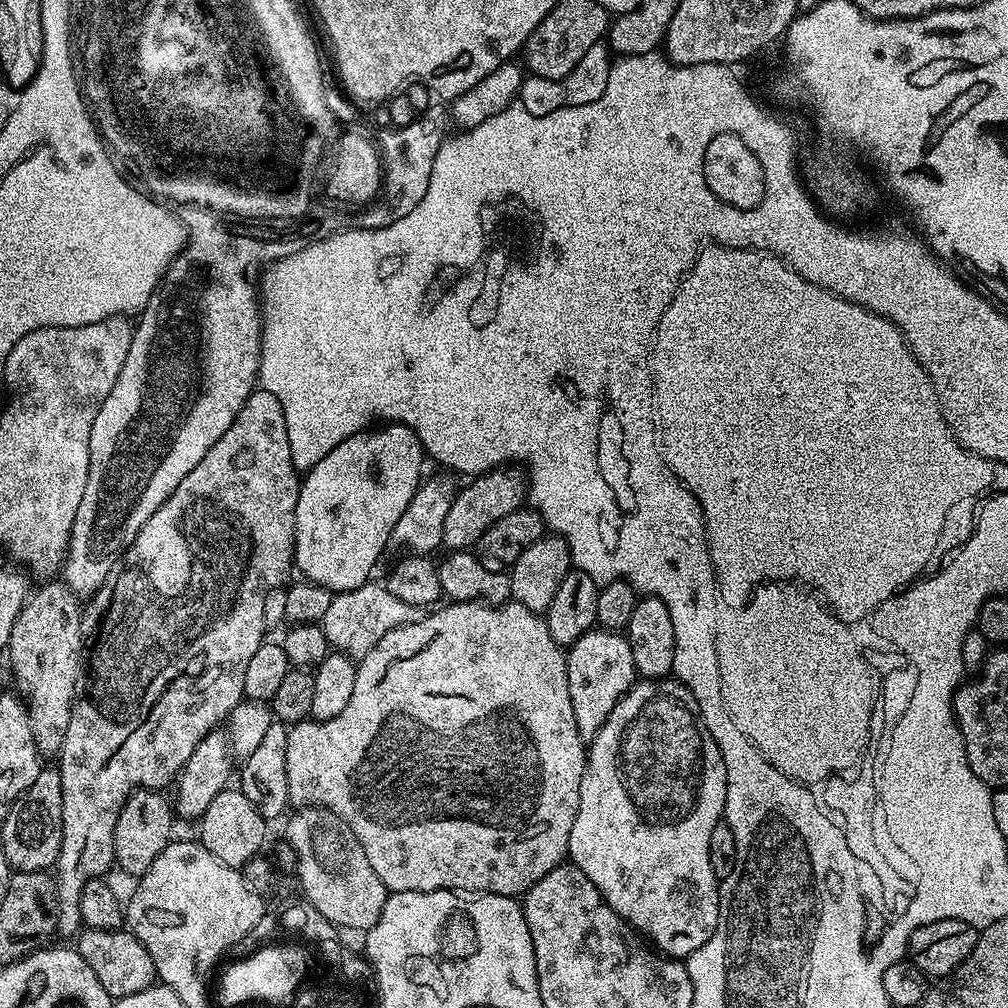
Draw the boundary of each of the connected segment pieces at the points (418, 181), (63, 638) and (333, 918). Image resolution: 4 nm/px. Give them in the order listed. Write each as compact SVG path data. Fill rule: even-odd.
M427 105L421 117L411 119L400 130L381 135L381 161L385 172L384 195L374 203L367 217L361 217L361 228L384 228L406 217L421 202L430 182L434 158L446 138L446 122L438 106Z
M52 578L40 589L33 591L24 601L24 608L14 622L14 630L8 639L7 655L12 655L12 676L16 679L19 695L28 705L30 728L34 730L34 742L45 757L55 757L66 738L66 726L70 722L72 704L76 701L76 686L80 683L80 666L84 654L84 636L80 632L81 601L63 579Z
M298 808L287 820L283 839L296 855L294 872L300 875L303 899L341 929L372 928L374 922L378 922L390 893L382 878L374 874L374 866L370 866L366 850L358 838L354 838L354 830L350 830L350 826L328 808Z

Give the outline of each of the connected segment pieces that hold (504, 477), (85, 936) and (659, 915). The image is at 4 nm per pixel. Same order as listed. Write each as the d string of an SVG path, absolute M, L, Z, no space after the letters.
M508 466L503 470L483 472L468 485L457 491L450 511L446 514L446 522L442 525L444 535L443 547L454 552L463 552L479 545L486 530L498 518L506 518L515 508L521 507L526 500L526 476L519 467Z
M84 928L75 937L74 947L78 954L82 954L82 958L86 958L90 970L94 970L98 982L102 982L102 990L106 990L113 1001L126 998L130 994L138 994L157 983L154 958L150 958L146 946L142 946L142 942L131 931L119 928Z
M661 678L659 680L641 679L610 710L610 718L598 730L598 734L587 745L584 773L580 783L580 797L578 798L578 814L574 818L574 826L570 830L568 856L571 863L576 865L602 894L605 902L611 906L619 916L636 929L645 941L650 942L653 949L659 950L669 958L687 958L694 954L706 942L710 942L710 934L718 926L720 913L720 886L714 874L714 866L710 866L710 834L714 834L714 826L722 822L726 806L726 762L722 758L722 750L714 742L710 730L706 730L704 720L700 717L698 702L694 702L694 694L675 678Z

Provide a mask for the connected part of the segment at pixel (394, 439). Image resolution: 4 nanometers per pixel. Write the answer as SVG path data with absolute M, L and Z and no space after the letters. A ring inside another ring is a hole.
M388 422L383 426L373 426L346 438L346 442L338 442L338 446L318 462L318 466L307 469L300 485L296 507L295 571L300 571L303 579L329 588L334 594L349 592L369 583L384 547L389 547L398 518L402 518L406 506L410 506L410 498L414 498L420 489L420 463L423 460L426 460L426 453L416 437L415 428L404 424Z

